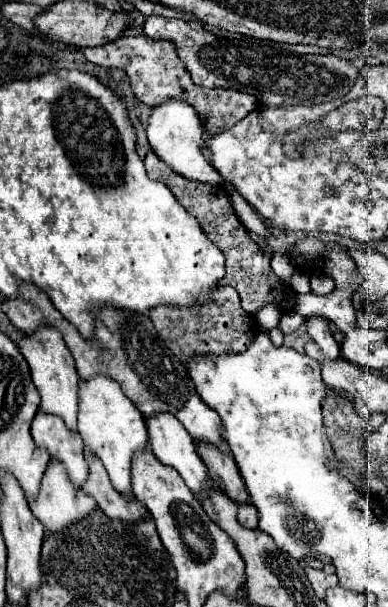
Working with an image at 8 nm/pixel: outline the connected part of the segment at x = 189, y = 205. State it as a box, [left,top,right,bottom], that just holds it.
[143,151,293,315]

